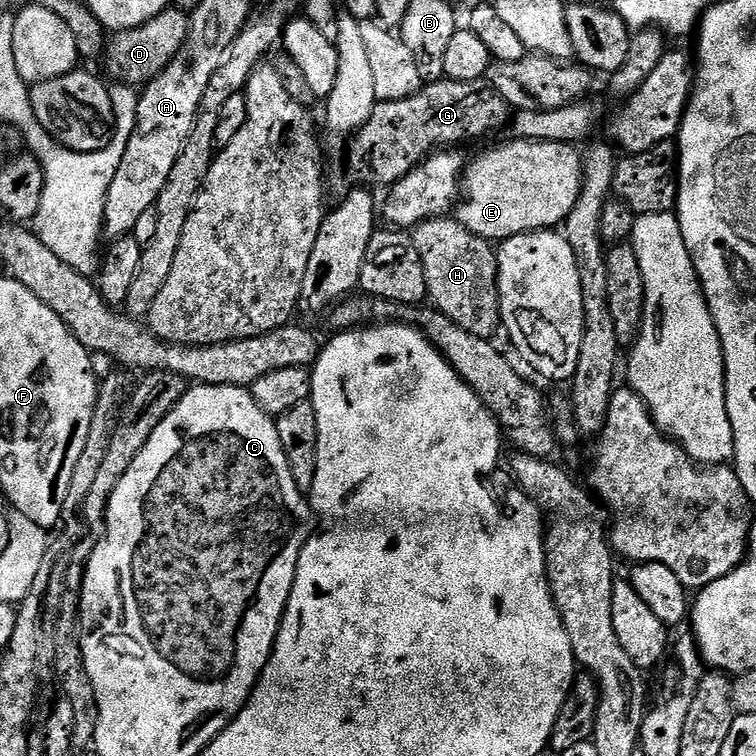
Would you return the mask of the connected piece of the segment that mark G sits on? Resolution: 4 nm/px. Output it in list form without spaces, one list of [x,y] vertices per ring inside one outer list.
[[[450,79],[433,80],[425,83],[419,92],[404,100],[381,100],[374,106],[370,118],[351,137],[352,145],[348,148],[348,168],[357,180],[357,185],[397,184],[410,170],[414,170],[433,152],[447,149],[449,146],[460,146],[464,139],[476,140],[495,128],[509,123],[510,109],[508,103],[496,93],[484,80],[474,82],[454,82]]]

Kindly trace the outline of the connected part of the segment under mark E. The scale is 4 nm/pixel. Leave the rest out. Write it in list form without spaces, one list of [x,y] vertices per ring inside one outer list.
[[[512,138],[509,144],[500,144],[484,152],[467,165],[462,177],[462,199],[458,204],[458,219],[470,234],[489,242],[503,242],[518,234],[556,230],[574,210],[578,194],[582,194],[584,161],[573,145],[558,140],[521,140]]]

